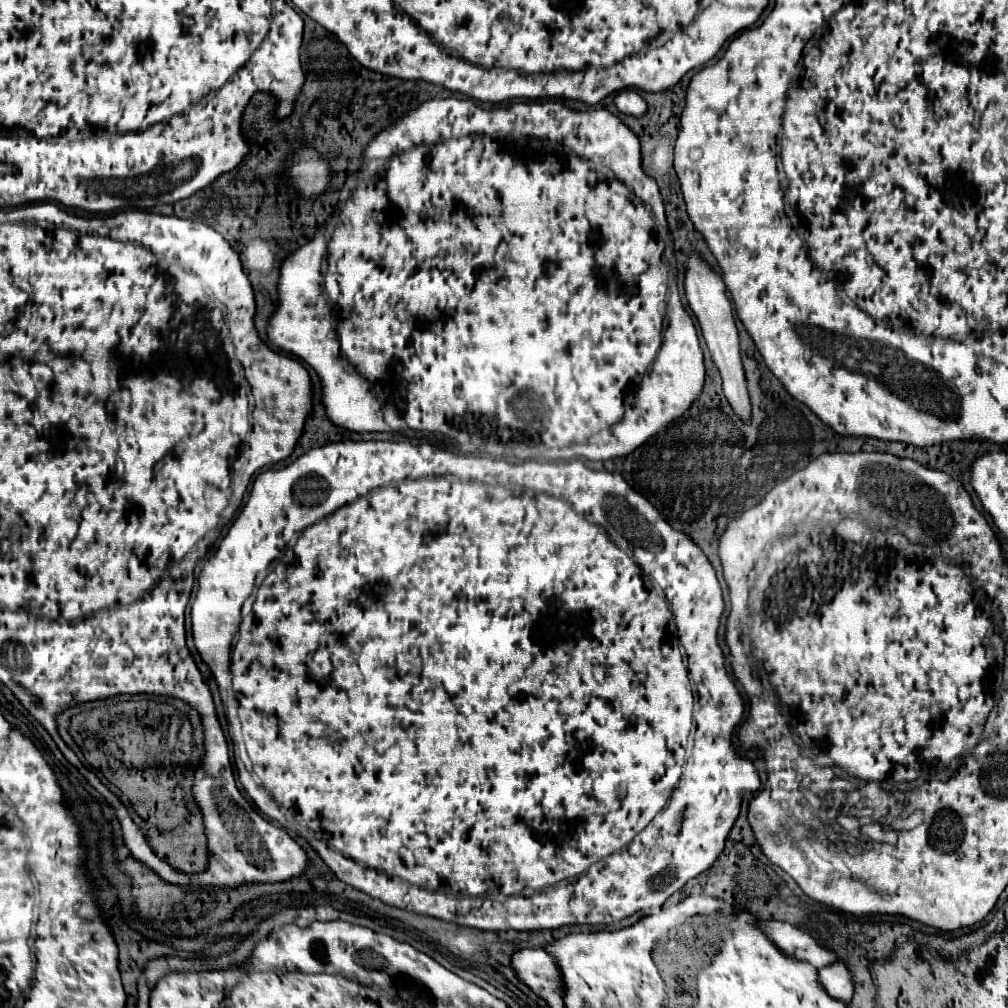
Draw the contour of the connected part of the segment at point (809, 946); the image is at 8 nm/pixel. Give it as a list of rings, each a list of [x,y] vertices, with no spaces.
[[[763,920],[759,922],[759,926],[761,930],[765,930],[765,934],[769,934],[769,938],[773,938],[773,944],[779,950],[785,950],[785,954],[789,954],[791,958],[801,958],[817,968],[829,966],[837,958],[833,952],[825,950],[815,938],[811,938],[801,928],[775,920]]]

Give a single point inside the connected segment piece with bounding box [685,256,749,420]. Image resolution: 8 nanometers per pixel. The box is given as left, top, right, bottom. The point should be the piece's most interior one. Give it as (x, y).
(706, 295)

